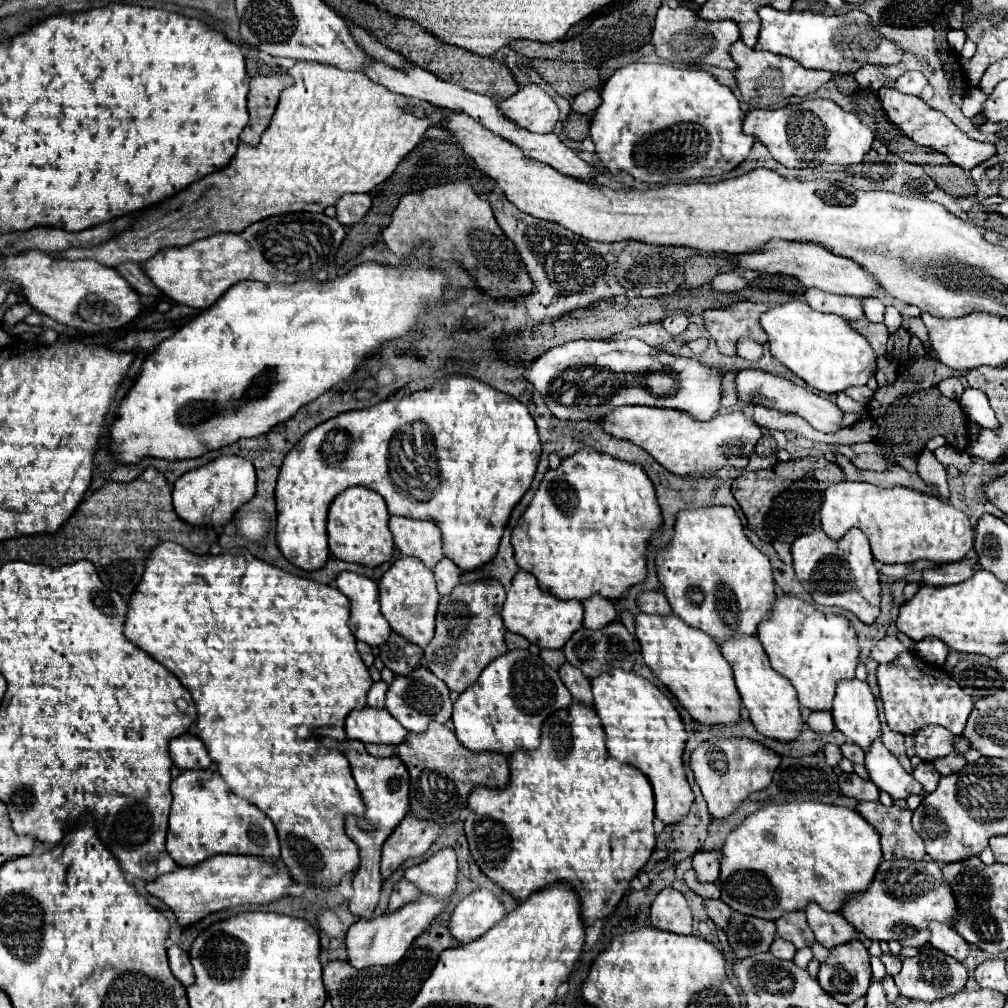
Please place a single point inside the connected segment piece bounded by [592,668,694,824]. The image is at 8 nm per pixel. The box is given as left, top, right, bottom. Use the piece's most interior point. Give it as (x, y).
(644, 730)

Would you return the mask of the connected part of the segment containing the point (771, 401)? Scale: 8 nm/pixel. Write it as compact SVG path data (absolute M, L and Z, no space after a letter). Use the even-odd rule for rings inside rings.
M736 370L734 374L734 384L736 384L736 392L738 392L738 400L748 402L748 404L760 404L766 408L774 408L786 414L796 414L800 418L804 418L814 430L820 432L836 432L840 430L840 422L842 422L842 410L832 404L830 400L792 384L790 380L786 380L784 376L772 374L772 372L764 372L764 370Z

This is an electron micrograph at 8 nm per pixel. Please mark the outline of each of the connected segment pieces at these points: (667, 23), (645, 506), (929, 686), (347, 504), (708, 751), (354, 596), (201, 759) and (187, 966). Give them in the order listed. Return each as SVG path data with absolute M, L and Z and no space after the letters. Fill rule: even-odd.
M660 6L652 30L652 44L656 48L656 54L664 60L668 60L676 68L698 68L702 64L708 66L718 66L726 70L736 70L734 60L730 58L728 50L730 46L740 38L740 30L732 20L718 20L718 22L708 22L700 20L696 12L690 8L668 8Z
M582 448L582 452L576 452L574 456L562 460L560 468L556 470L548 470L544 474L544 480L532 500L532 504L526 508L526 512L522 514L520 522L516 524L516 528L512 530L512 546L514 546L514 556L516 556L516 562L518 566L524 570L524 572L530 572L536 576L538 580L538 586L554 596L558 596L560 600L588 600L590 596L594 594L600 594L604 596L606 600L620 600L626 596L626 592L644 582L646 580L646 552L648 552L648 542L652 536L660 534L662 532L662 510L658 506L658 500L656 500L656 492L654 492L654 486L650 482L650 478L646 476L646 472L642 468L638 468L636 464L622 464L620 460L614 460L610 456L602 456L598 452L594 452L592 448Z
M902 654L898 660L878 666L880 698L888 726L900 734L914 734L926 726L940 724L952 734L962 734L972 712L972 698L958 688L958 682L940 668L926 668L916 654Z
M354 486L344 490L330 506L328 514L328 542L330 542L330 554L336 560L344 560L350 564L362 564L368 568L376 568L384 562L388 562L394 554L394 542L392 534L388 530L388 508L376 492L370 488Z
M712 738L700 744L690 758L690 768L708 804L708 814L716 820L728 818L752 792L764 790L772 782L778 764L780 756L776 752L748 738Z
M342 572L336 578L336 588L350 600L350 630L356 640L370 646L380 646L390 636L390 626L380 612L378 584L354 572Z
M182 734L170 742L170 756L174 764L182 770L194 768L210 768L212 758L204 746L204 742L194 734Z
M170 946L168 948L168 960L170 960L170 968L172 968L172 974L184 984L184 986L190 986L194 982L194 970L192 970L192 964L190 964L190 956L180 950L178 946Z

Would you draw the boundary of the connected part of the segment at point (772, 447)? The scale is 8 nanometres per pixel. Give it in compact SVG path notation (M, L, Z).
M762 436L756 444L756 452L762 454L762 456L768 456L768 454L774 454L776 452L776 440L772 436Z

